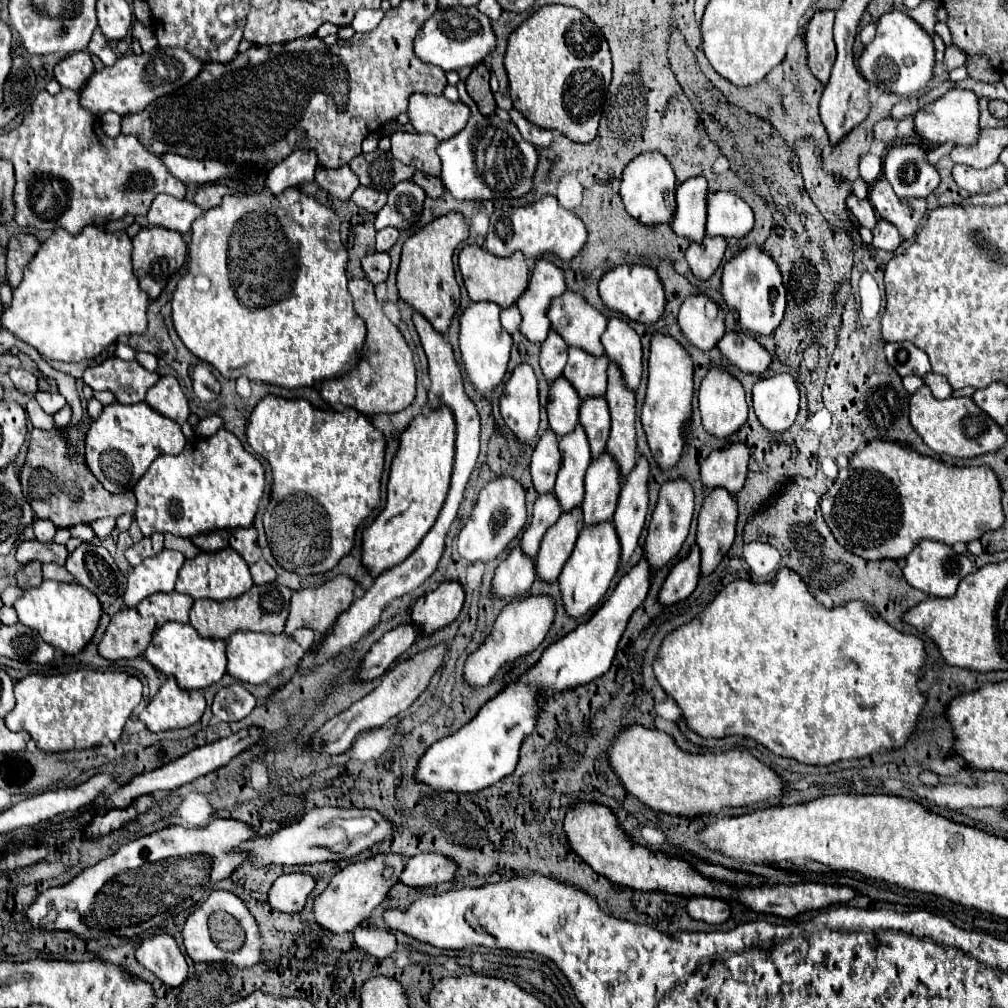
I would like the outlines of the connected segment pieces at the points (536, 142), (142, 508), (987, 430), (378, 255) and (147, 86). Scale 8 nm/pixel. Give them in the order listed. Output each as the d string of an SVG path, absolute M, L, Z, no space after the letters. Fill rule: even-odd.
M511 108L509 116L511 116L511 122L519 128L519 132L523 134L523 138L529 144L533 144L537 148L545 148L545 146L551 144L551 140L553 140L553 132L551 130L535 128L535 124L529 124L529 120L525 120L525 116L521 116L521 112L517 108Z
M221 428L217 434L209 438L195 438L185 446L179 456L159 456L139 484L133 488L137 498L135 520L143 532L143 536L151 536L153 532L171 532L181 538L193 538L203 532L213 530L233 530L237 526L251 526L259 500L263 496L265 486L265 468L257 456L247 452L239 438L229 430Z
M925 384L909 398L909 420L931 450L955 458L973 458L995 452L1007 442L1001 426L997 426L981 408L977 408L971 398L947 396L943 400L937 400Z
M373 252L373 254L369 254L367 258L361 260L361 268L373 284L387 280L389 266L391 266L391 260L389 260L387 252Z
M155 48L143 52L141 56L121 56L115 66L105 66L101 72L95 72L87 86L81 90L81 106L91 110L93 114L101 116L105 112L117 112L121 116L141 112L147 104L151 104L155 98L165 96L173 92L175 88L191 82L203 68L201 60L195 60L189 52L167 48L167 54L163 48Z

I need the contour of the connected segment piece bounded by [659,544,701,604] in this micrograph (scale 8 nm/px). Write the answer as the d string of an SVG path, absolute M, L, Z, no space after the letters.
M693 544L691 552L687 554L687 558L681 558L667 574L661 592L659 592L659 600L661 604L675 604L679 600L685 600L697 586L699 580L699 546Z

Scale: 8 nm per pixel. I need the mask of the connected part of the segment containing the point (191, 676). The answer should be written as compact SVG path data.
M167 622L151 640L145 650L145 658L165 676L173 676L181 688L187 690L205 690L211 684L217 684L227 666L225 658L225 640L201 638L199 632L191 624Z

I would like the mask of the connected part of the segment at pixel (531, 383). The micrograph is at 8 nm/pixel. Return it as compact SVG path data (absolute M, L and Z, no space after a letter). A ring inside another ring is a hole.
M517 364L509 376L509 380L505 382L505 390L501 394L499 400L499 408L501 408L501 416L505 420L505 424L509 426L509 430L515 432L515 436L521 442L531 440L537 434L539 428L539 390L537 390L537 376L533 372L533 368L529 364Z

